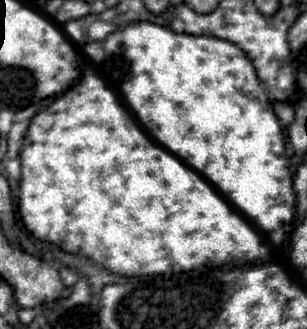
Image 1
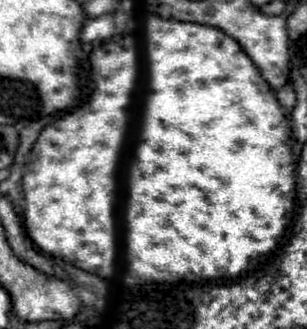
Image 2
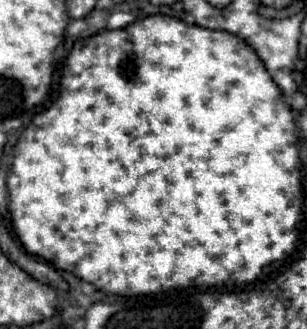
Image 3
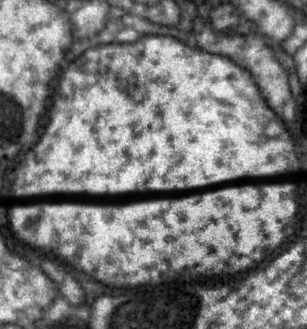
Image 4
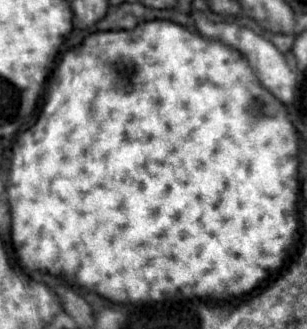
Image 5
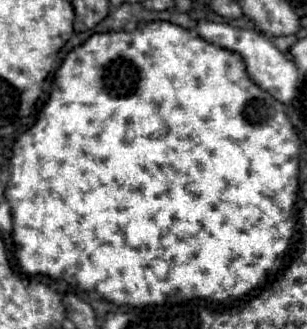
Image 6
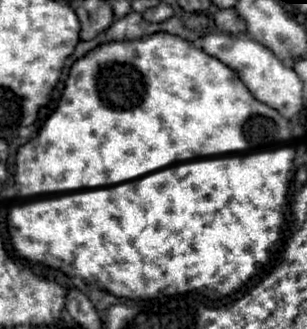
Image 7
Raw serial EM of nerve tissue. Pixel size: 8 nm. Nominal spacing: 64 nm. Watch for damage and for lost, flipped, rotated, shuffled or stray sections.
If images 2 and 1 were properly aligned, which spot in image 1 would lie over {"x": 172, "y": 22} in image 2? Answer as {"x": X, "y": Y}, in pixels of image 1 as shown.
{"x": 185, "y": 39}

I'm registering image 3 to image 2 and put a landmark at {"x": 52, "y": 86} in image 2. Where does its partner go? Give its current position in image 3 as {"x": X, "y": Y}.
{"x": 35, "y": 83}

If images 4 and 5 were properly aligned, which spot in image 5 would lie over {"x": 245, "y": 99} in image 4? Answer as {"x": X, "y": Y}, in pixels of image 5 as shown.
{"x": 243, "y": 81}

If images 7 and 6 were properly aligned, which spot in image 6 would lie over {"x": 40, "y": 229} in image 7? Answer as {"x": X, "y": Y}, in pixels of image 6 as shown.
{"x": 46, "y": 247}

